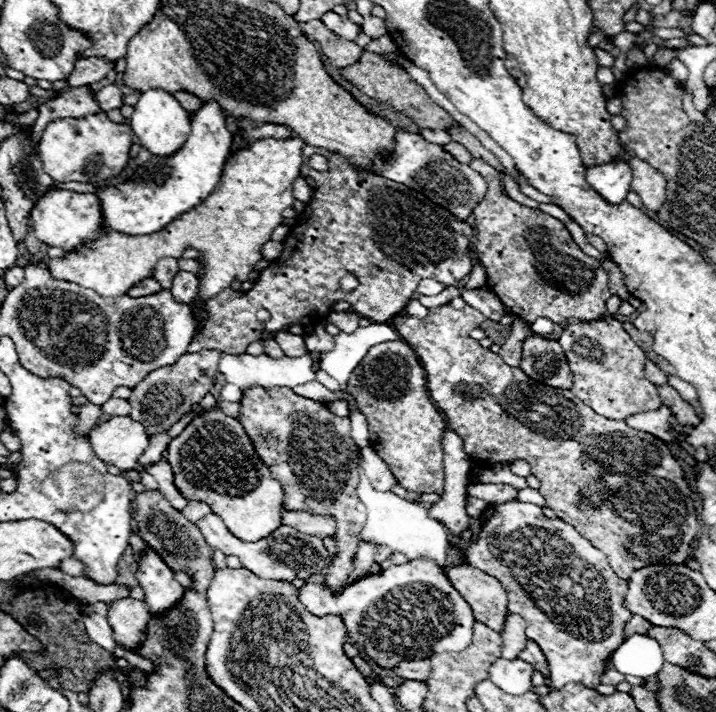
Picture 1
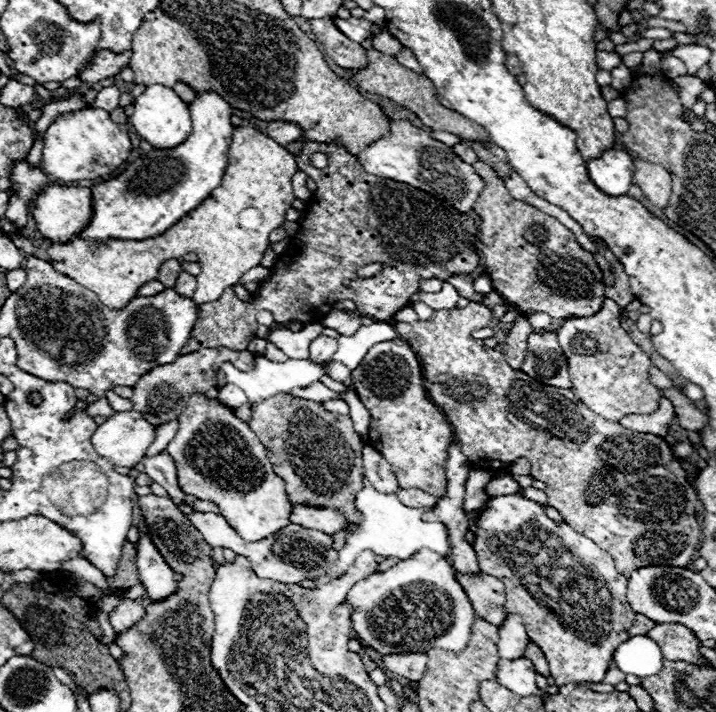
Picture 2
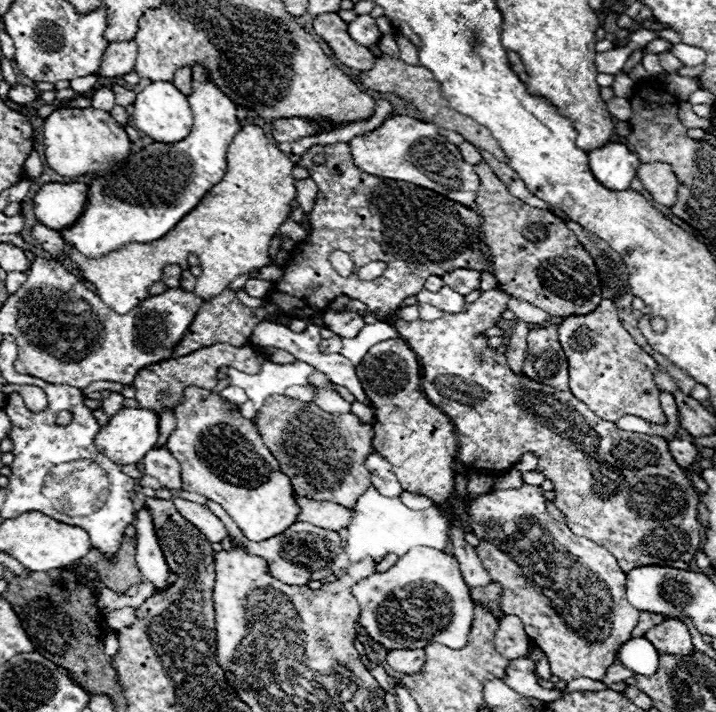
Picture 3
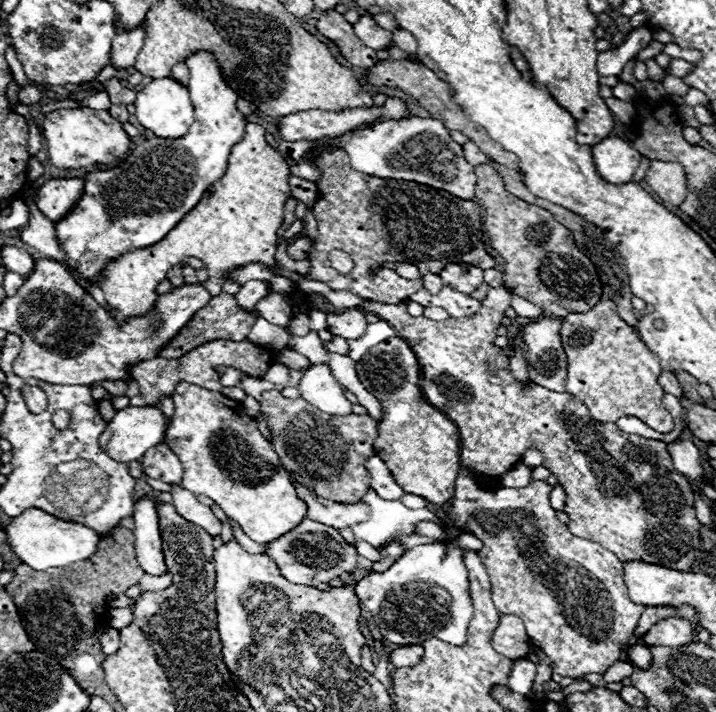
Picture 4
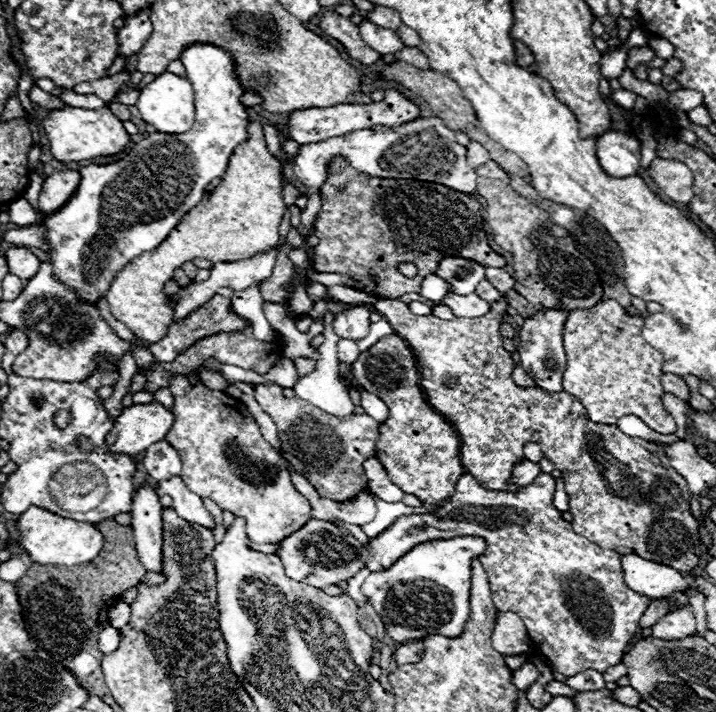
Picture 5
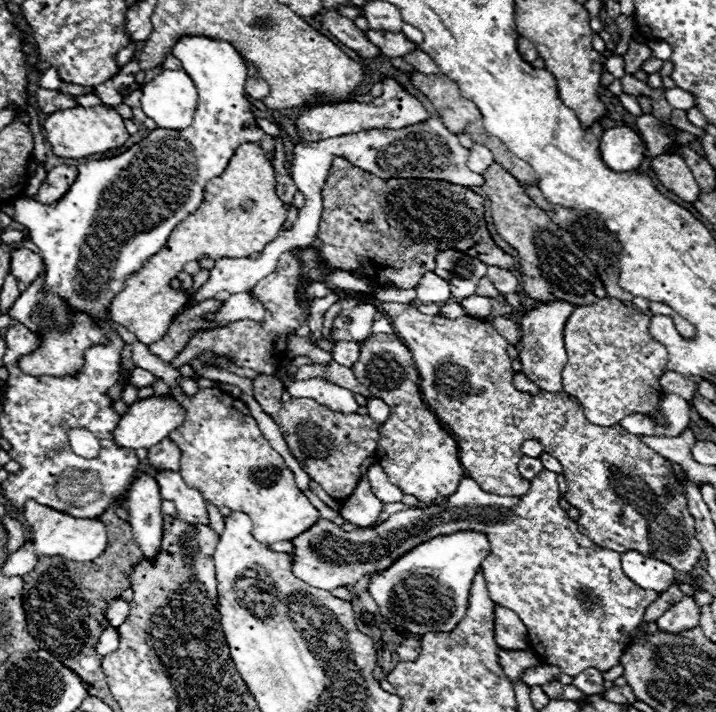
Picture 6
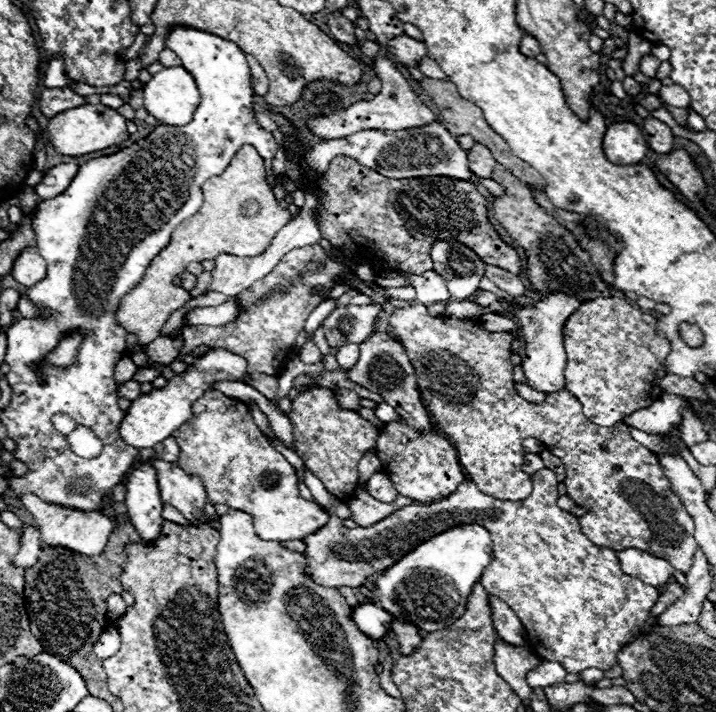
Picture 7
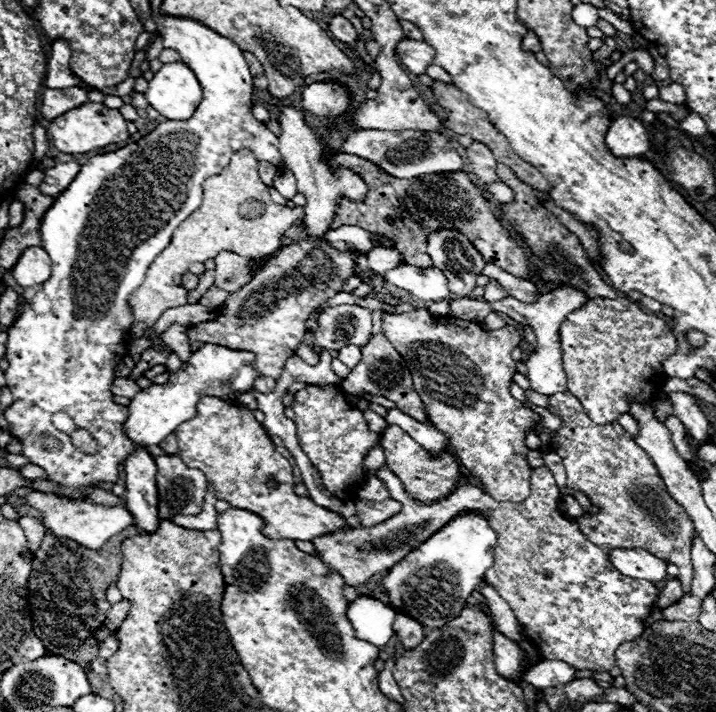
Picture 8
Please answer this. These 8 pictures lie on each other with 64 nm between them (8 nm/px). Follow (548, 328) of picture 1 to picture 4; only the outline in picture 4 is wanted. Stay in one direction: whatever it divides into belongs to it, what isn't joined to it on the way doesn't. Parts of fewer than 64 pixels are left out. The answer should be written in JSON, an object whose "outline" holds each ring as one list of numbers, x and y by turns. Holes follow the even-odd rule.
{"outline":[[512,298,512,304,510,304,514,310,516,310,516,316,520,316,520,318,528,318,528,320,538,320,538,318,542,318,542,310,540,308,536,308,536,306,532,306,530,302,526,302,526,300,520,300,520,298]]}

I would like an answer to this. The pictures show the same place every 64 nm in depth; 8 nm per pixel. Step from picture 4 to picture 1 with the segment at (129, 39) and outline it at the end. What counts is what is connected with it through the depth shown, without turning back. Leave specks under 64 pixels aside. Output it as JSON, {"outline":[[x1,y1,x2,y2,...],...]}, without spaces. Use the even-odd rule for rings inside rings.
{"outline":[[102,58,78,60,78,62,76,62,76,70,72,72,72,76,68,76,66,82,68,82,70,88,80,88,80,86,94,84,94,82,102,80,114,64,116,64,116,62,104,62]]}

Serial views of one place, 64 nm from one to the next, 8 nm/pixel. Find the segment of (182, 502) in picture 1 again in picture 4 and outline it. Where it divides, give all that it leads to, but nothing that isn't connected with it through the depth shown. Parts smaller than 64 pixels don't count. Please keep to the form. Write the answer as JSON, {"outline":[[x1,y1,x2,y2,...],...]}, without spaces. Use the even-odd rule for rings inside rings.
{"outline":[[156,444,156,448,150,448,142,458,142,470,146,476,156,478,160,482,168,484,180,484,182,480,182,464,178,456,164,444]]}

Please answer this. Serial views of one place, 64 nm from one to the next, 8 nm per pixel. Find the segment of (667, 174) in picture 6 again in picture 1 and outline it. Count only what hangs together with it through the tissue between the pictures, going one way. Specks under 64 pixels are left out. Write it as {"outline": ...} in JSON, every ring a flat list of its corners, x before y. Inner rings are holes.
{"outline":[[632,158,630,162,632,168,632,182,630,182,630,190,636,192,642,200,642,204,648,210,658,210,664,204,664,190,666,190,666,178,654,170,652,166,648,166,644,160]]}

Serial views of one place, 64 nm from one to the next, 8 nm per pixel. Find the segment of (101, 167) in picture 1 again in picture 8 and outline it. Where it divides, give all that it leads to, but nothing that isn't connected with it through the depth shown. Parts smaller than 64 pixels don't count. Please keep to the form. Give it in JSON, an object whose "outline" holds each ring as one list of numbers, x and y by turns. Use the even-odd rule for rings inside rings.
{"outline":[[86,102,78,108,72,108,70,112,64,112,64,116,58,116,56,120,50,122,46,132,48,132,48,138,52,140,54,148,64,154,84,154,84,152,90,152,96,148,104,148,108,144,124,142,130,136,122,114,114,108,96,104,96,102]]}

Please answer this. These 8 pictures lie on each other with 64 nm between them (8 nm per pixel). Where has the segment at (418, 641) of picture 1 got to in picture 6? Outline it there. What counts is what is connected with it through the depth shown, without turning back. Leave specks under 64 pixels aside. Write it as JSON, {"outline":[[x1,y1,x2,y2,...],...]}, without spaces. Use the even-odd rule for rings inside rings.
{"outline":[[458,532,450,536,436,536,412,548,412,552,396,560,392,568,386,568,384,572,374,574,368,580,366,590,378,604,378,610,386,618,386,622,392,624,398,632,408,632,414,636,424,636,426,632,452,632,468,610,468,594,470,594,472,580,482,560,488,556,488,552,490,552,490,544,486,536,480,532]]}

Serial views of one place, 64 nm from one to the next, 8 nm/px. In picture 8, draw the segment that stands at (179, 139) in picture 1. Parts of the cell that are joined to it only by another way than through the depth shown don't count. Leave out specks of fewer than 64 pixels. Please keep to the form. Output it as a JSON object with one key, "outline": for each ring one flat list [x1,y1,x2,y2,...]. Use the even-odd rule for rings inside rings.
{"outline":[[184,62,164,64,148,82,146,102,166,120,188,120,202,100,202,88]]}

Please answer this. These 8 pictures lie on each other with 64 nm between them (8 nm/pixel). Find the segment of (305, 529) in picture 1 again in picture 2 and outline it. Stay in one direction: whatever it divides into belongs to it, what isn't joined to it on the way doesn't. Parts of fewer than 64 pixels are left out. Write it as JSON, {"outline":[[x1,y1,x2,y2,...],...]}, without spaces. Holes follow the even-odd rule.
{"outline":[[294,506,290,514,290,522,328,534,336,534,346,526,346,520,336,510,310,508,310,506]]}

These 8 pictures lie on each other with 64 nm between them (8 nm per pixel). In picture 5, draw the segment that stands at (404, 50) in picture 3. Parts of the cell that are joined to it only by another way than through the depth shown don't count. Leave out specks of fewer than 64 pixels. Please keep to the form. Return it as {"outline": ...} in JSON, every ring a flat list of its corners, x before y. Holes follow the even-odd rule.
{"outline":[[400,26,400,32,396,32,396,34,400,36,402,44,404,44,404,46,408,46,408,48,412,48,412,46,418,46,418,44,420,44,420,36,418,36,412,28,408,28,408,26]]}

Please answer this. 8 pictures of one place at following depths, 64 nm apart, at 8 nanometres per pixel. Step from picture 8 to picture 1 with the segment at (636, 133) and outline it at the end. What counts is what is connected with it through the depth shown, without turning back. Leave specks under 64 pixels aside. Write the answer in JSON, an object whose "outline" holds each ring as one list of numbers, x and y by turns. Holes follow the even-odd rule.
{"outline":[[624,160,614,164,592,166,586,170,586,180,608,204,620,204,630,192,632,170]]}

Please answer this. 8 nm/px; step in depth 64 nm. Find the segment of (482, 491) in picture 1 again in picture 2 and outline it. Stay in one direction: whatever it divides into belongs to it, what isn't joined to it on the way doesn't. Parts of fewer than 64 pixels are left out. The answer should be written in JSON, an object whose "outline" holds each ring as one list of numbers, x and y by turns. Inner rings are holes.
{"outline":[[508,476,494,478,494,480,490,480,490,482,486,484,486,488,484,488,484,492,486,492,488,498,492,498,492,496,508,496,508,494,516,494,518,490,520,490,520,486,518,486,512,478,508,478]]}

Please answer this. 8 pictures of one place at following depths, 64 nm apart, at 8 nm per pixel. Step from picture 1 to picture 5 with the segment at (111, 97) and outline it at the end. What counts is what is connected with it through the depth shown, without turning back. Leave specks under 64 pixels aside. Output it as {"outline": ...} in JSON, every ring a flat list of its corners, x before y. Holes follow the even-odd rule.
{"outline":[[64,88,60,94,58,94,62,100,66,100,68,106,74,106,74,108,88,108,88,110,96,110,96,108,104,108,108,106,102,98,94,96,94,94,76,94,68,88]]}

